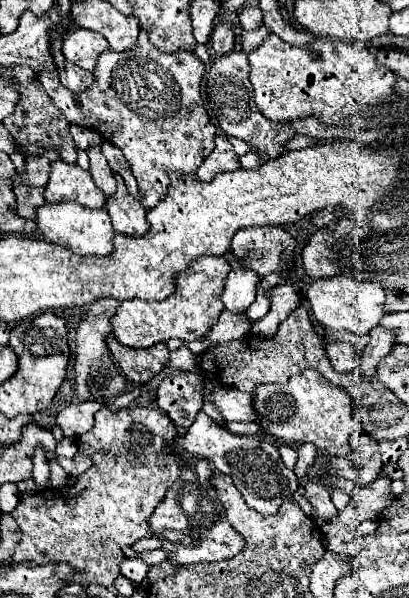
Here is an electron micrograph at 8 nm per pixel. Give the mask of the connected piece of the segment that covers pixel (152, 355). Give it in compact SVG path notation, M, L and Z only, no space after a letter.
M111 333L107 337L107 347L113 359L117 361L119 369L123 371L123 375L139 385L151 381L157 373L161 373L161 369L169 359L169 349L165 343L157 343L149 349L133 349L121 345Z

